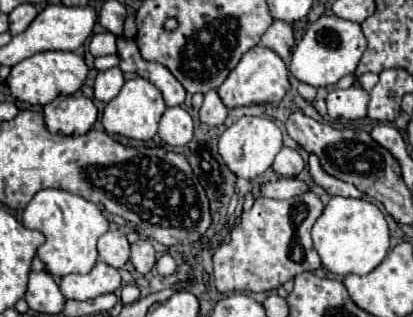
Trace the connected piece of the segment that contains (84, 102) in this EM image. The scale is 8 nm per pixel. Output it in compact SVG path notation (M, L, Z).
M60 97L44 105L44 125L54 135L82 135L96 123L98 109L88 97Z

